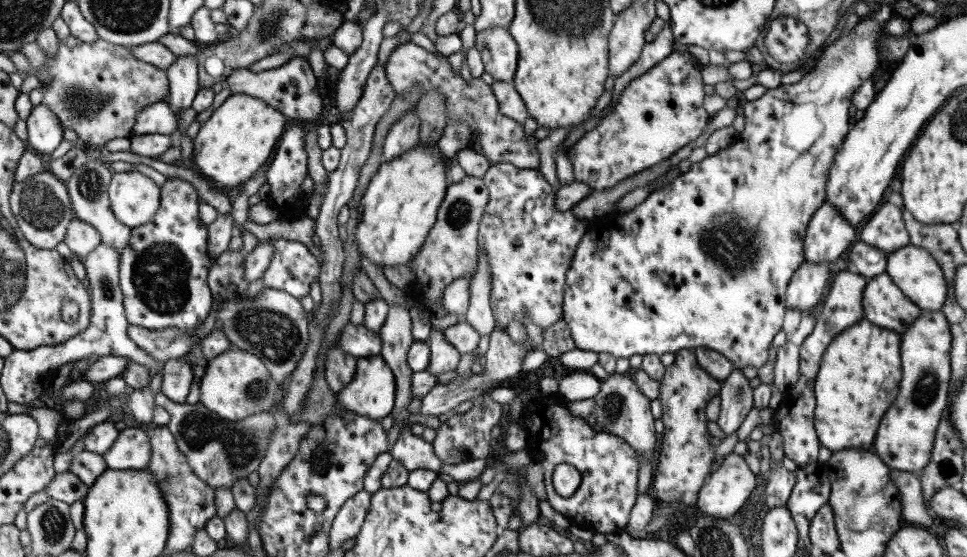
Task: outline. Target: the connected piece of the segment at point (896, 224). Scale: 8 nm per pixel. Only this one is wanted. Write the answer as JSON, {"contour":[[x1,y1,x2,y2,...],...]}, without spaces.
{"contour":[[882,202,870,217,859,232,859,241,886,253,910,244,901,210,897,206]]}

